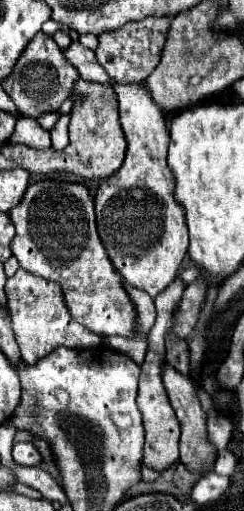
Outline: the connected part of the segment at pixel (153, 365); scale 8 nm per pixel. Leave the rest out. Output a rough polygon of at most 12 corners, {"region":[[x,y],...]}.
{"region":[[176,277],[156,299],[137,405],[142,465],[178,463],[180,423],[168,401],[164,339],[186,285]]}

